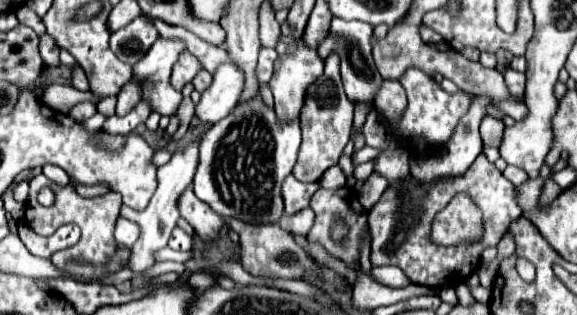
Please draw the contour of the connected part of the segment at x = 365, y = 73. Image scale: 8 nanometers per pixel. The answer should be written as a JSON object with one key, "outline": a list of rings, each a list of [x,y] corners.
{"outline":[[[332,17],[330,21],[330,29],[328,35],[320,41],[318,45],[318,55],[322,59],[326,59],[328,55],[336,53],[340,57],[340,71],[342,71],[342,83],[346,89],[346,95],[356,103],[356,101],[364,101],[364,103],[372,103],[374,95],[382,83],[382,77],[374,65],[372,59],[372,25],[364,23],[364,21],[344,21],[340,17]]]}

